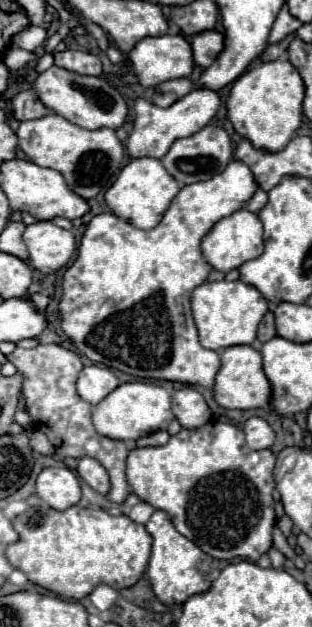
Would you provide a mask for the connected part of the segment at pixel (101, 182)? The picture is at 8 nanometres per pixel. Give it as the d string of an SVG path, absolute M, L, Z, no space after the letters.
M46 114L38 120L20 122L16 136L20 150L34 164L58 170L64 176L68 188L84 200L96 198L100 190L110 188L124 160L124 144L118 140L112 128L86 130L68 122L58 114Z

